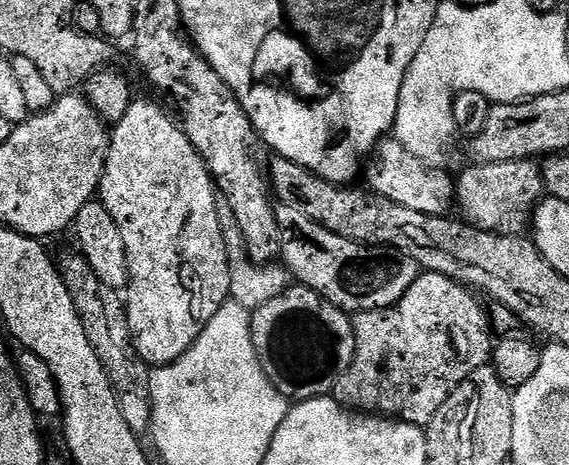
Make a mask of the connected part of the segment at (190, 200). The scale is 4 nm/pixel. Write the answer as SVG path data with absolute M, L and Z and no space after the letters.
M133 99L130 110L126 110L126 118L118 122L110 132L108 142L108 161L104 177L100 183L98 200L104 204L112 218L118 224L122 232L122 239L125 242L126 258L128 259L128 285L126 287L126 307L128 310L128 321L130 322L130 334L136 347L136 352L150 366L161 364L173 364L190 346L194 346L196 339L206 330L210 318L218 314L218 310L230 299L230 262L226 258L226 242L222 238L222 226L218 226L218 206L216 185L212 183L212 175L208 173L208 166L204 159L198 154L198 150L188 141L183 127L176 124L170 117L164 116L164 112L156 104L148 100Z

